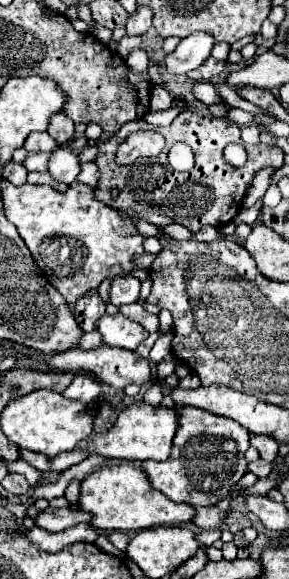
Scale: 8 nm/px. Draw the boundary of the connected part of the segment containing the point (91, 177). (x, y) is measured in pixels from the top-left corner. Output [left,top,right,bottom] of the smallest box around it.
[77,162,98,188]

